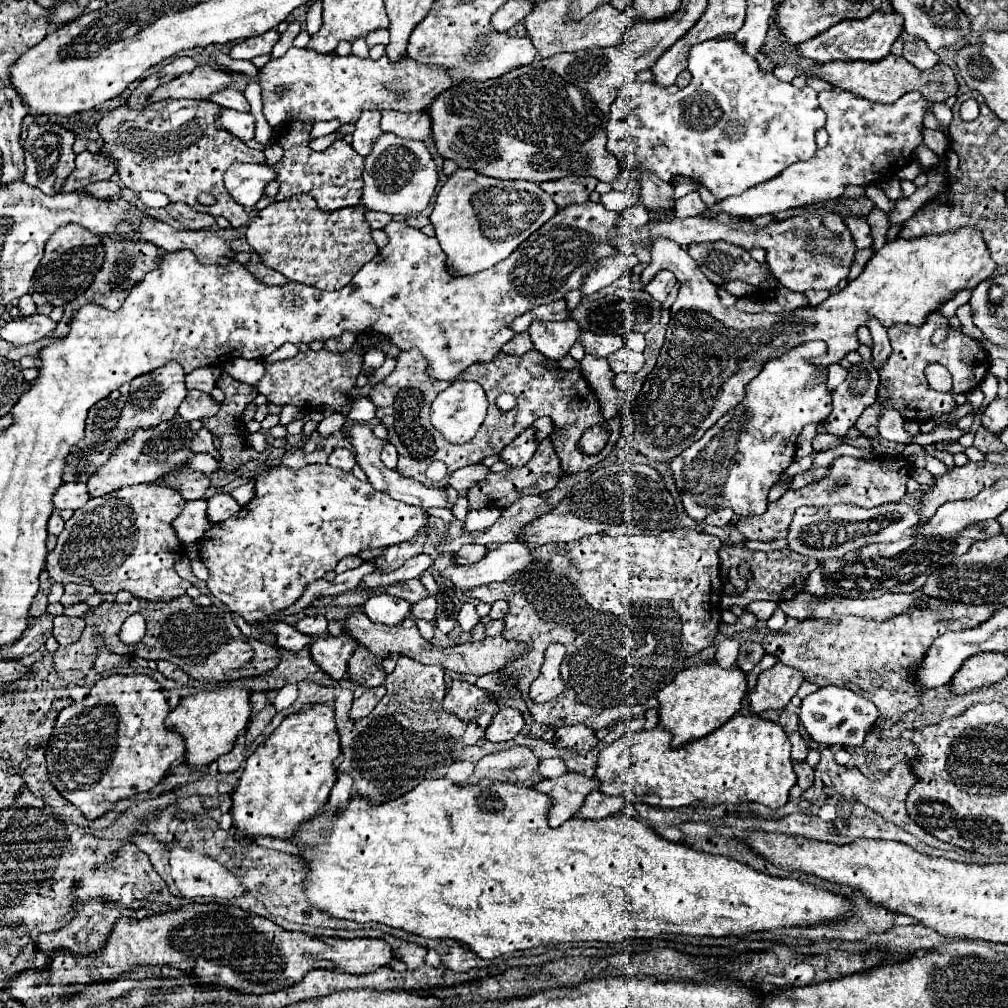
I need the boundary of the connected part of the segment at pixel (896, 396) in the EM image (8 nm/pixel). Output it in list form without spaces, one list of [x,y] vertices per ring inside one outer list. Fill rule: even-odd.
[[[931,312],[927,316],[927,322],[921,324],[921,328],[913,328],[909,324],[897,324],[897,326],[889,328],[889,340],[891,340],[893,352],[887,358],[887,362],[883,364],[883,368],[877,370],[879,372],[877,400],[869,408],[865,408],[865,412],[855,422],[855,428],[863,436],[869,436],[869,438],[879,436],[877,424],[879,424],[879,416],[885,410],[897,410],[897,412],[901,412],[901,416],[905,420],[929,420],[935,416],[947,416],[951,410],[957,408],[957,404],[955,404],[957,394],[965,394],[969,390],[979,388],[979,384],[985,378],[987,368],[989,368],[989,356],[983,350],[983,346],[979,342],[971,340],[969,336],[965,336],[963,332],[953,332],[953,330],[947,332],[943,342],[931,344],[931,336],[937,328],[949,330],[947,318],[943,318],[939,312]],[[929,364],[941,364],[951,372],[951,376],[953,376],[951,392],[937,392],[927,384],[925,368]]]

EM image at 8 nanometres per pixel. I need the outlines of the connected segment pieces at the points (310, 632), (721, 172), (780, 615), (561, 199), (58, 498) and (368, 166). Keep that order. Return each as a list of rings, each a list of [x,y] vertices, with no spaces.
[[[323,614],[303,616],[295,628],[307,636],[321,636],[327,632],[327,618]]]
[[[705,40],[695,44],[687,56],[691,82],[677,94],[657,88],[651,82],[633,82],[625,86],[611,106],[607,124],[607,148],[617,158],[635,158],[643,168],[655,172],[669,182],[671,176],[689,176],[709,188],[715,198],[743,194],[747,188],[775,178],[787,166],[809,160],[817,152],[815,132],[825,126],[825,112],[817,102],[817,92],[811,86],[795,88],[791,82],[781,82],[773,72],[763,72],[755,58],[741,52],[735,40]]]
[[[777,608],[777,610],[773,612],[773,616],[767,620],[767,628],[773,630],[773,632],[779,632],[779,630],[785,626],[785,622],[787,622],[785,612],[783,612],[781,608]]]
[[[569,176],[569,178],[561,178],[555,182],[543,182],[539,184],[545,192],[549,192],[549,196],[553,198],[553,202],[563,208],[569,204],[583,204],[589,200],[591,192],[597,186],[597,178],[587,176],[587,178],[579,178],[579,176]]]
[[[71,482],[71,484],[61,484],[53,496],[53,504],[55,510],[63,510],[63,508],[71,508],[77,510],[81,506],[85,506],[85,502],[89,500],[89,490],[85,482]]]
[[[383,132],[373,142],[371,152],[365,156],[365,170],[363,170],[363,196],[361,202],[369,210],[387,212],[387,214],[403,214],[415,216],[419,214],[429,202],[435,192],[439,174],[437,166],[425,146],[425,142],[405,140],[397,134]]]

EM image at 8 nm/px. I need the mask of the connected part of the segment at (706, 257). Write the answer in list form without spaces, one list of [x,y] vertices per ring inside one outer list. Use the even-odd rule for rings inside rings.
[[[727,242],[691,244],[689,256],[697,262],[701,272],[715,286],[721,286],[731,280],[761,286],[761,282],[769,276],[769,268],[765,264],[757,264],[747,250],[735,244]]]

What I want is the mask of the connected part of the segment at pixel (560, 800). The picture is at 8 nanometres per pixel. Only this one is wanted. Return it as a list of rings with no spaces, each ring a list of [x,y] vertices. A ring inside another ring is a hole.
[[[567,772],[559,778],[543,780],[533,788],[549,794],[555,800],[549,812],[549,826],[557,828],[559,824],[563,824],[565,820],[569,820],[573,814],[579,812],[581,804],[585,802],[585,796],[595,788],[599,788],[599,780],[597,776],[587,778],[585,774],[579,772]]]

